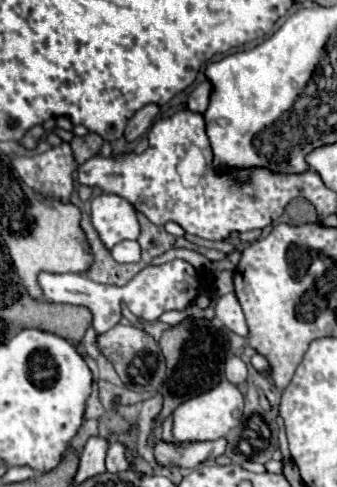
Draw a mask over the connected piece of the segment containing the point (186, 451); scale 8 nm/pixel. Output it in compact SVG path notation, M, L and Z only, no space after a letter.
M226 438L214 440L214 442L204 442L204 444L166 444L166 442L158 442L154 452L160 464L166 466L184 466L184 468L194 468L200 462L210 462L216 456L224 454L226 450Z

